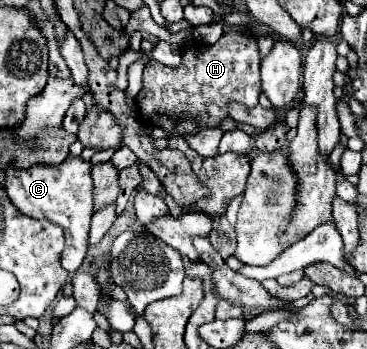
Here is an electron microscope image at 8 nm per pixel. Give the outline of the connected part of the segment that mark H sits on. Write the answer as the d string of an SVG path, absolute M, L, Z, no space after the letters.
M225 31L213 45L189 43L181 49L179 67L167 67L149 61L143 71L143 89L137 95L137 107L143 121L159 125L165 131L199 133L207 127L217 127L227 117L229 101L255 107L261 93L259 79L259 47L257 39L245 31Z

